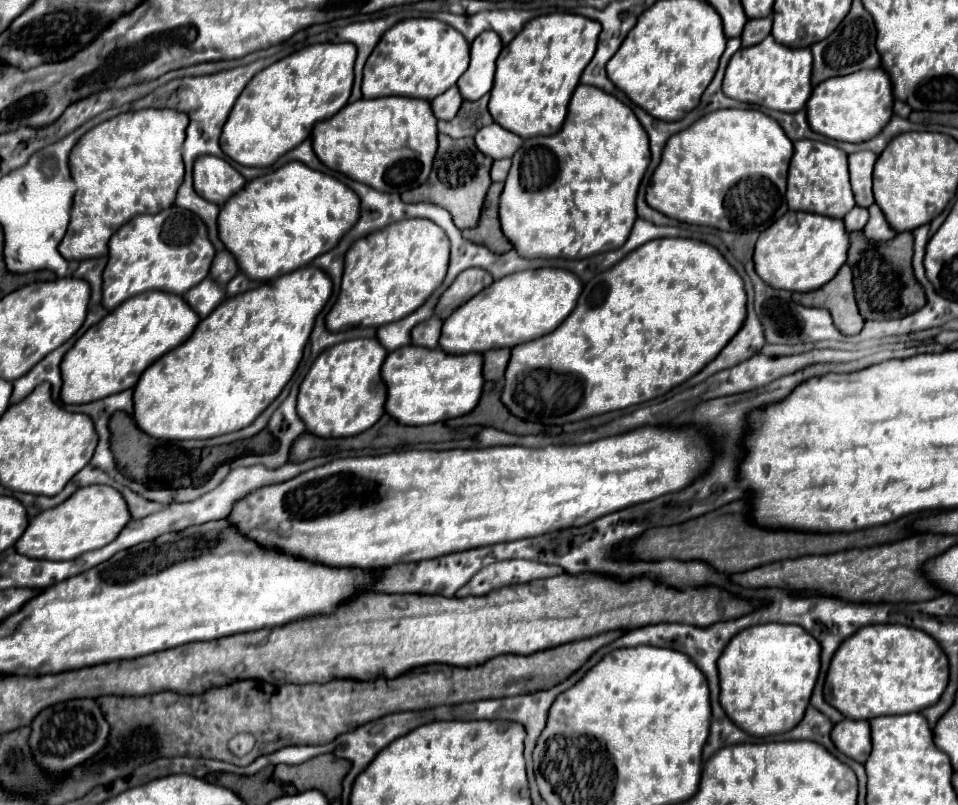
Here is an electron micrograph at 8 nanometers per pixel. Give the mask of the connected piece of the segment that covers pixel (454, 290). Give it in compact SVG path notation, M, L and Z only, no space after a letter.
M470 268L464 270L452 286L438 298L438 304L434 308L434 314L440 320L446 320L458 306L468 302L472 296L482 292L486 286L492 284L492 276L482 268Z

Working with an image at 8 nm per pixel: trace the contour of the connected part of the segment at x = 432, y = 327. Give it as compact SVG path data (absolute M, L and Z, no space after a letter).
M432 316L430 320L416 324L416 328L412 330L412 344L424 348L436 348L440 330L442 330L442 322L436 316Z

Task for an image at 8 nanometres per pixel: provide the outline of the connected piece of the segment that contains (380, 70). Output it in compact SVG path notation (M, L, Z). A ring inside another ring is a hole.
M410 18L394 24L364 66L362 96L410 96L422 100L434 100L438 94L458 82L470 62L470 44L452 26L434 18Z

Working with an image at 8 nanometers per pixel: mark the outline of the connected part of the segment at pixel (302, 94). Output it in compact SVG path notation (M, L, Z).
M312 44L258 72L248 82L244 92L238 96L224 124L220 136L220 148L224 150L224 154L228 154L234 162L244 166L270 166L282 154L302 144L310 136L312 126L316 122L334 116L348 102L354 80L354 72L352 72L354 60L356 60L354 44Z

